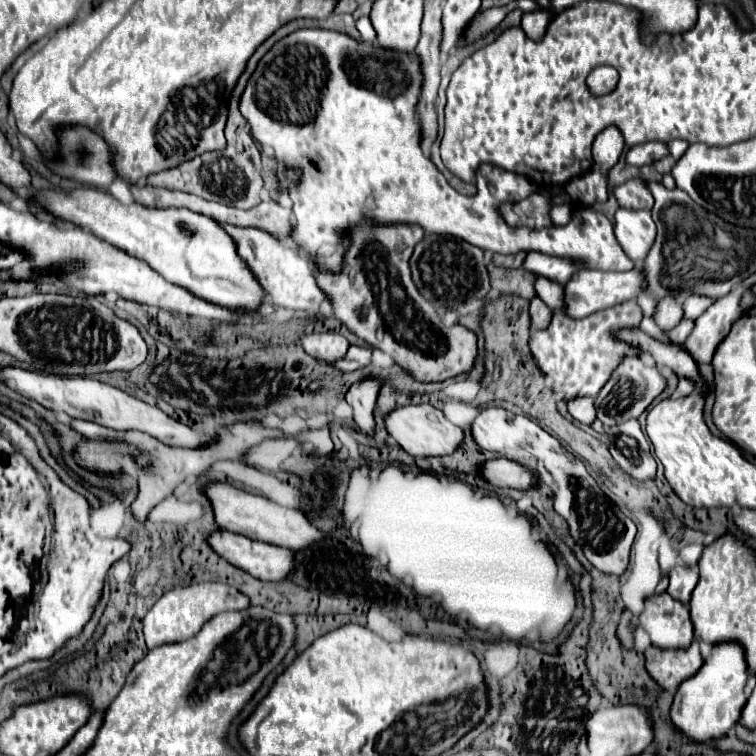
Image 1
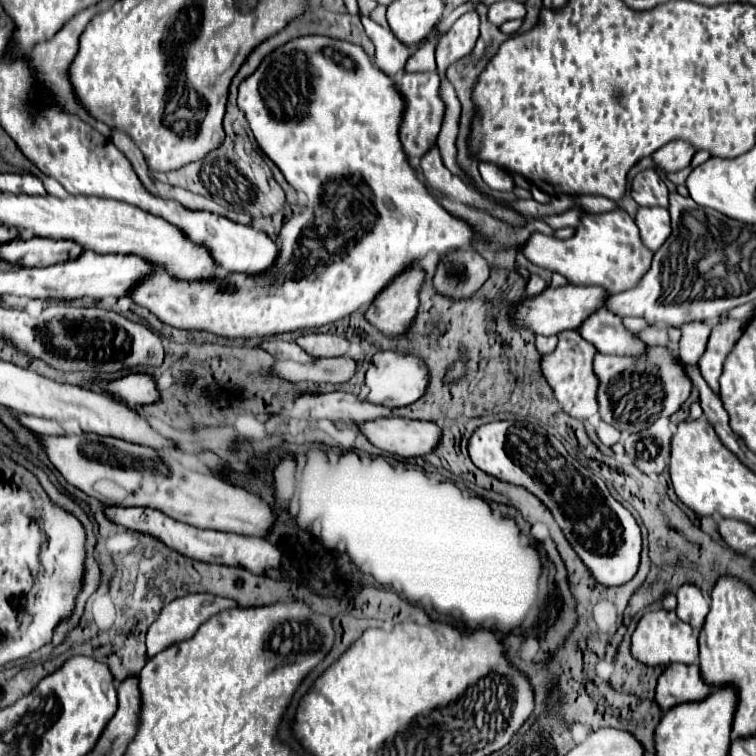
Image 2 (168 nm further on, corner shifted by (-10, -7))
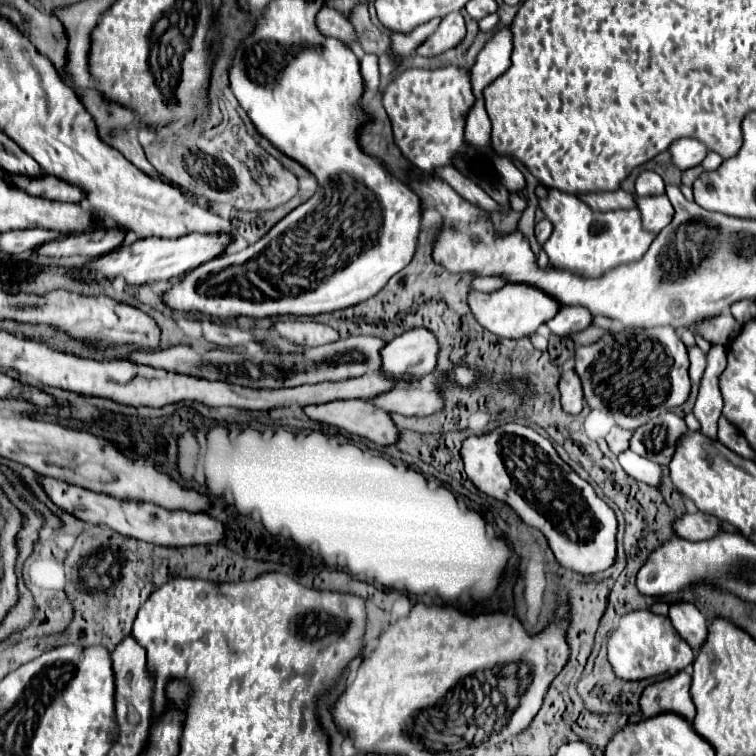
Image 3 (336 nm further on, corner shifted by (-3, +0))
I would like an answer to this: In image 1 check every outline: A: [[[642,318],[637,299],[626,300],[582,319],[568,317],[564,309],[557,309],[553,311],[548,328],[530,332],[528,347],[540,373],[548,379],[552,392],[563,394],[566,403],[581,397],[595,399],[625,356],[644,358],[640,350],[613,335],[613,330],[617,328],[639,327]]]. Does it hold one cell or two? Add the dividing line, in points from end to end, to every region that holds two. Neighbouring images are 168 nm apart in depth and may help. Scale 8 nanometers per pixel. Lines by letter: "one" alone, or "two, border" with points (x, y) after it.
A: one

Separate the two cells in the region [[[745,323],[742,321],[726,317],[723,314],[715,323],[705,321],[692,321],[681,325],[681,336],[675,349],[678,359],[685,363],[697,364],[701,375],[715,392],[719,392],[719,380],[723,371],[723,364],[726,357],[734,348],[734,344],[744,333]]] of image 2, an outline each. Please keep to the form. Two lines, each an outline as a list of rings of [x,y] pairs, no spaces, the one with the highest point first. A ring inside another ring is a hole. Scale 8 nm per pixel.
[[[723,314],[717,322],[712,323],[706,349],[702,356],[699,356],[697,366],[706,383],[715,392],[719,392],[719,380],[724,360],[744,333],[744,328],[745,323],[726,317],[726,314]]]
[[[692,321],[682,324],[680,329],[681,336],[675,349],[676,356],[680,361],[684,360],[685,363],[697,364],[699,356],[702,356],[706,349],[712,323]]]

